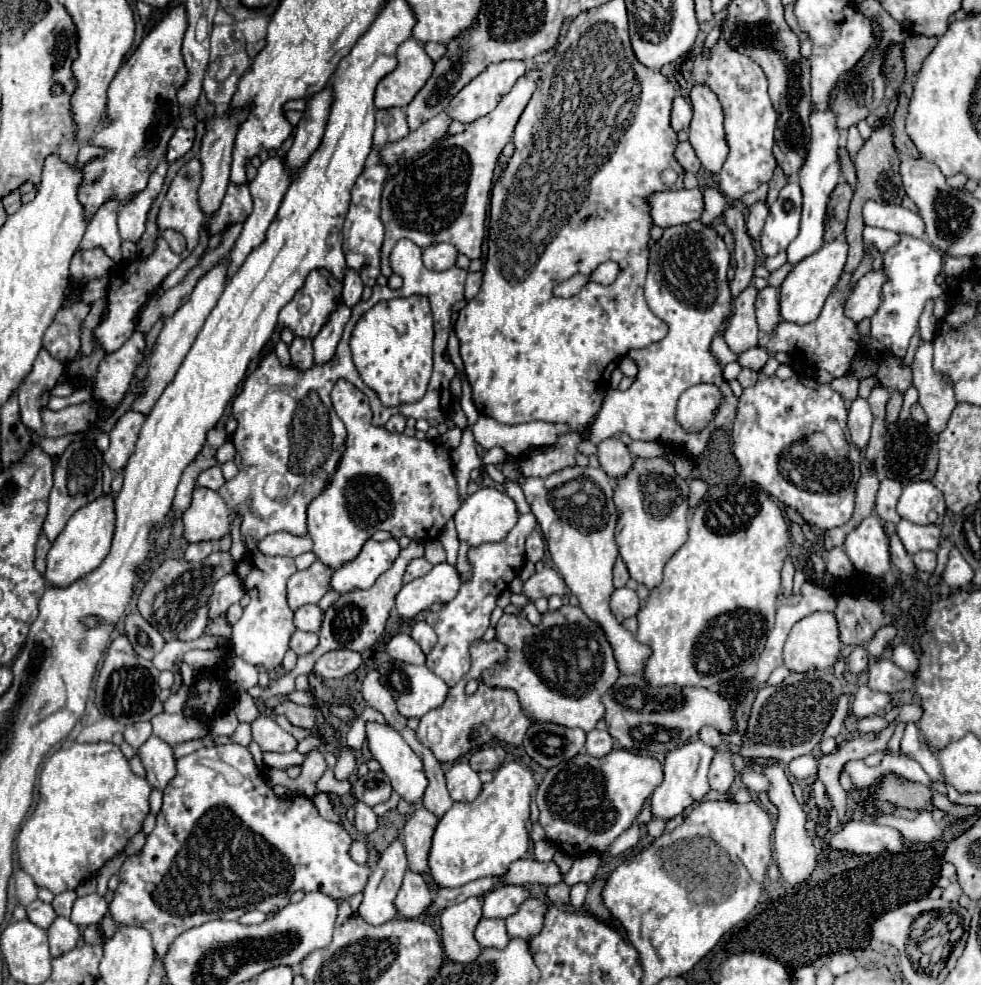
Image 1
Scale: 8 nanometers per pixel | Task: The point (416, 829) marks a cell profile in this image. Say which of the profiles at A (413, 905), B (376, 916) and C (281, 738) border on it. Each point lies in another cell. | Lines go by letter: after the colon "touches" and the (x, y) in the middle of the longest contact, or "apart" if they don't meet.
A: touches (415, 871)
B: touches (405, 852)
C: apart

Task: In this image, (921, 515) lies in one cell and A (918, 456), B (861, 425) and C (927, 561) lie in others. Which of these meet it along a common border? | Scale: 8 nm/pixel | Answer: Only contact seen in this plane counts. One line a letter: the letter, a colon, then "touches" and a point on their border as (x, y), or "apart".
A: touches (916, 481)
B: apart
C: apart

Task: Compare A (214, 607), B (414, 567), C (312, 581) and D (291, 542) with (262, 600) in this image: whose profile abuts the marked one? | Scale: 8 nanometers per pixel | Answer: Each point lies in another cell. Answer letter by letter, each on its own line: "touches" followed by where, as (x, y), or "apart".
A: touches (241, 581)
B: apart
C: touches (286, 592)
D: touches (277, 555)

